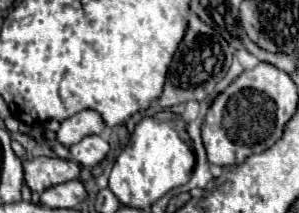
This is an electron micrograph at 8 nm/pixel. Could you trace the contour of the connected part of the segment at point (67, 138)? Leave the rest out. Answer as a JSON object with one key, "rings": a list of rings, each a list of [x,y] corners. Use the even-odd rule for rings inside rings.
{"rings":[[[83,110],[83,112],[77,112],[75,116],[61,122],[61,128],[57,132],[57,140],[69,148],[69,146],[81,142],[85,136],[101,134],[103,130],[105,130],[105,122],[101,120],[99,112]]]}

